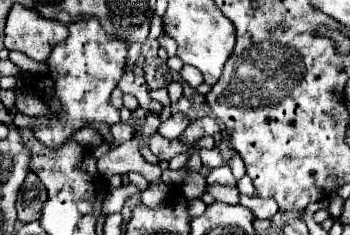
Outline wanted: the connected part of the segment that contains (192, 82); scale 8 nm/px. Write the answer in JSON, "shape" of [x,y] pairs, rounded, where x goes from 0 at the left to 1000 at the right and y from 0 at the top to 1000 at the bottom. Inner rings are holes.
{"shape":[[[523,281],[523,289],[517,289],[517,332],[523,332],[546,374],[563,374],[563,366],[580,349],[574,306],[569,306],[563,289],[551,289],[551,281]]]}

